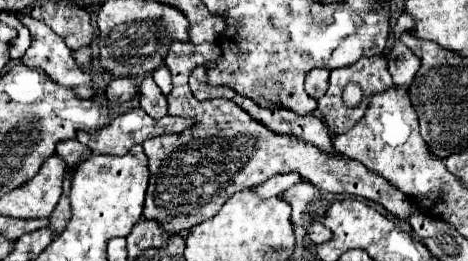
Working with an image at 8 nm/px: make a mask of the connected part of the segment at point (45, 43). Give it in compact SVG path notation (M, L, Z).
M32 16L20 20L32 34L32 44L22 56L22 62L30 68L42 68L54 82L62 86L92 86L92 78L84 72L72 56L72 50L64 40L44 22Z

